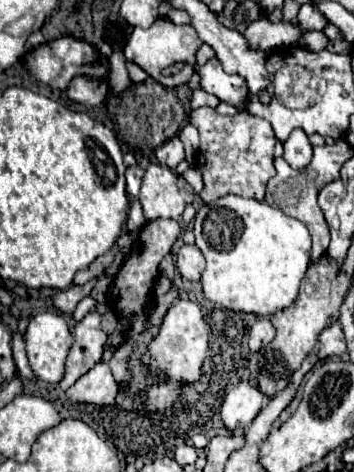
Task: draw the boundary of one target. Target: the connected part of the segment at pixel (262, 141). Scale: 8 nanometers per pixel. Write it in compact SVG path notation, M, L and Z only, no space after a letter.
M211 107L195 109L189 117L189 123L197 127L201 137L195 167L201 171L205 187L199 193L199 197L205 203L211 203L223 195L241 195L263 201L265 185L275 175L273 147L277 139L271 125L265 119L259 119L247 111L229 117L219 115Z

